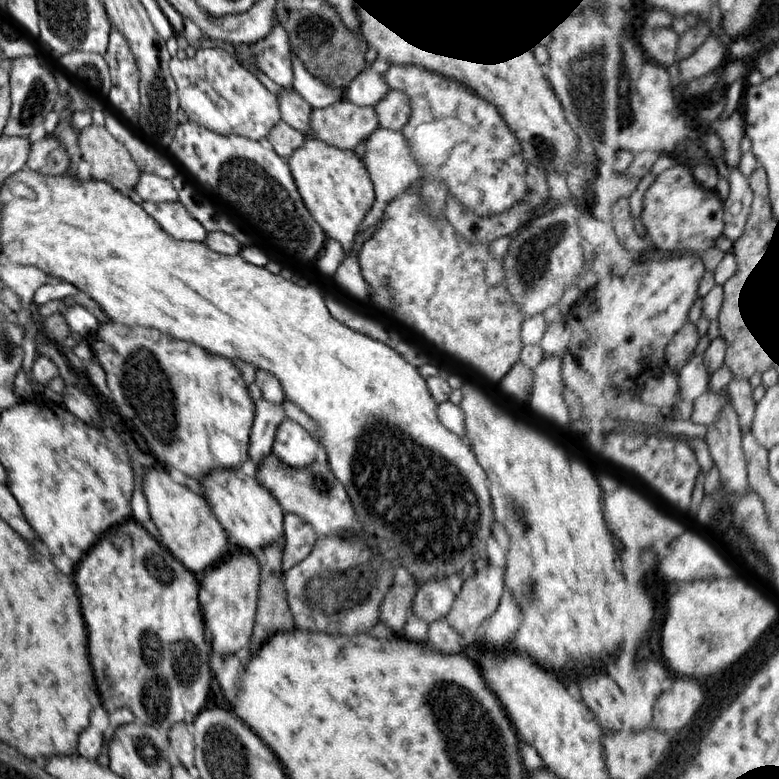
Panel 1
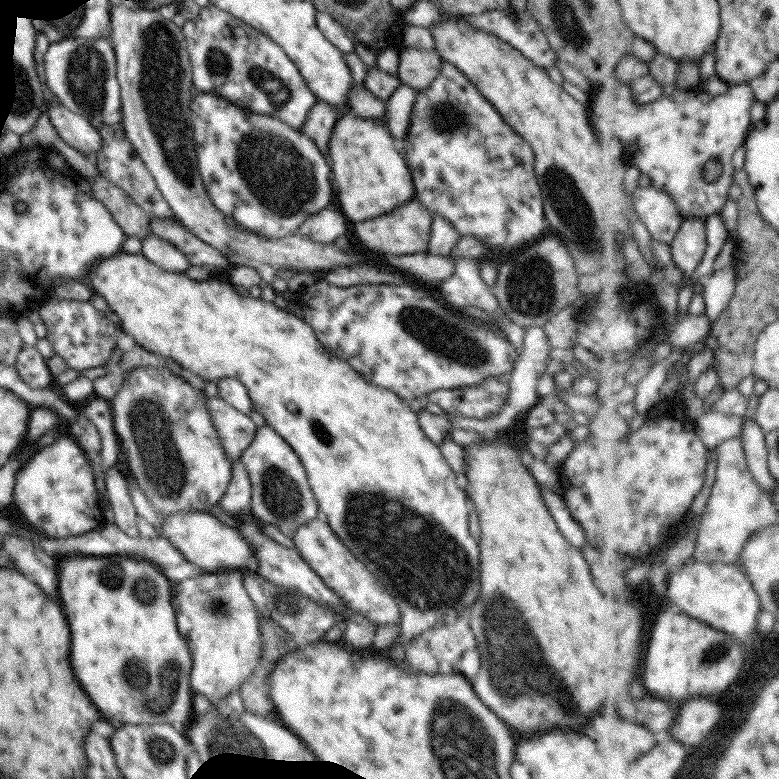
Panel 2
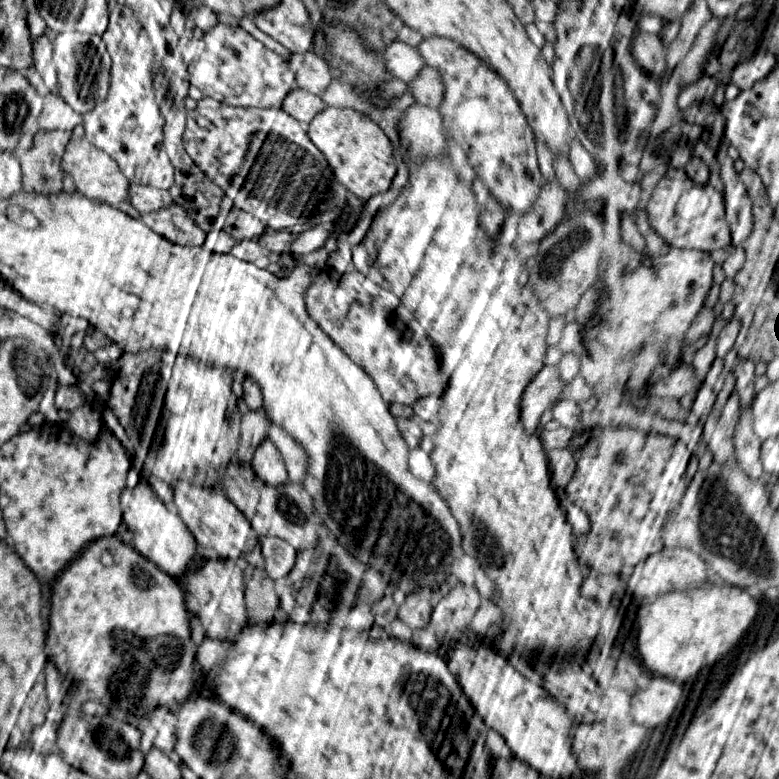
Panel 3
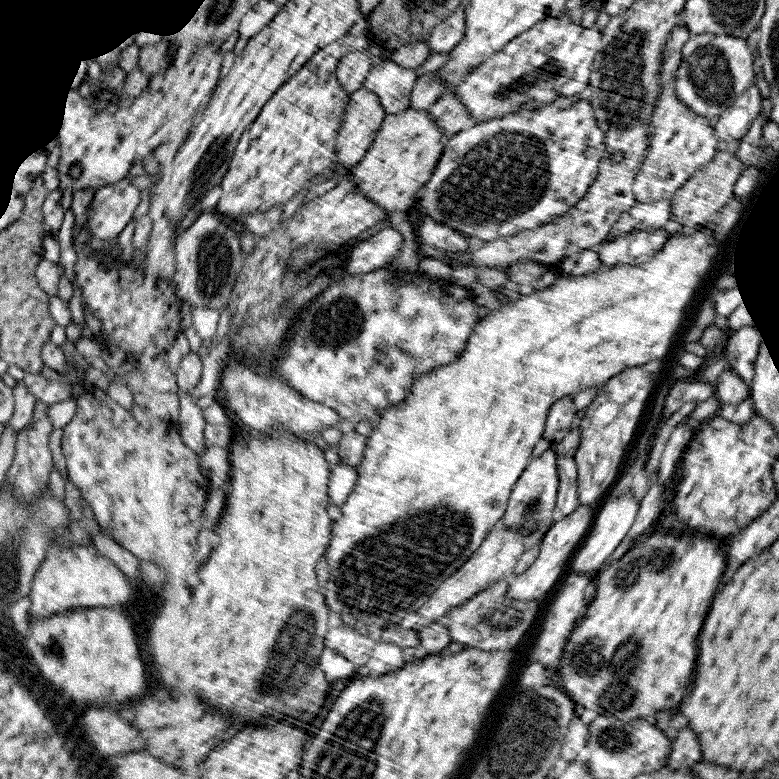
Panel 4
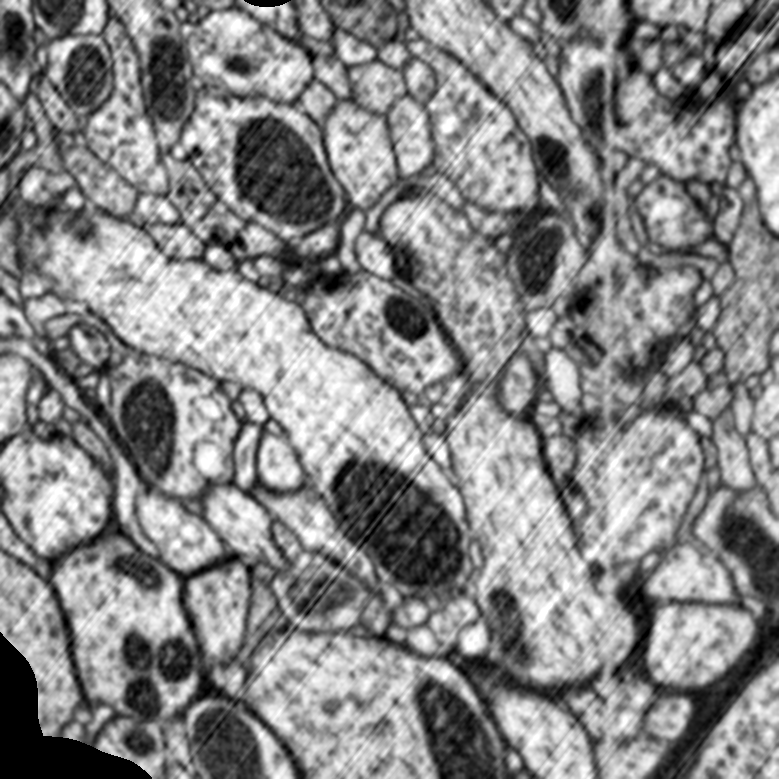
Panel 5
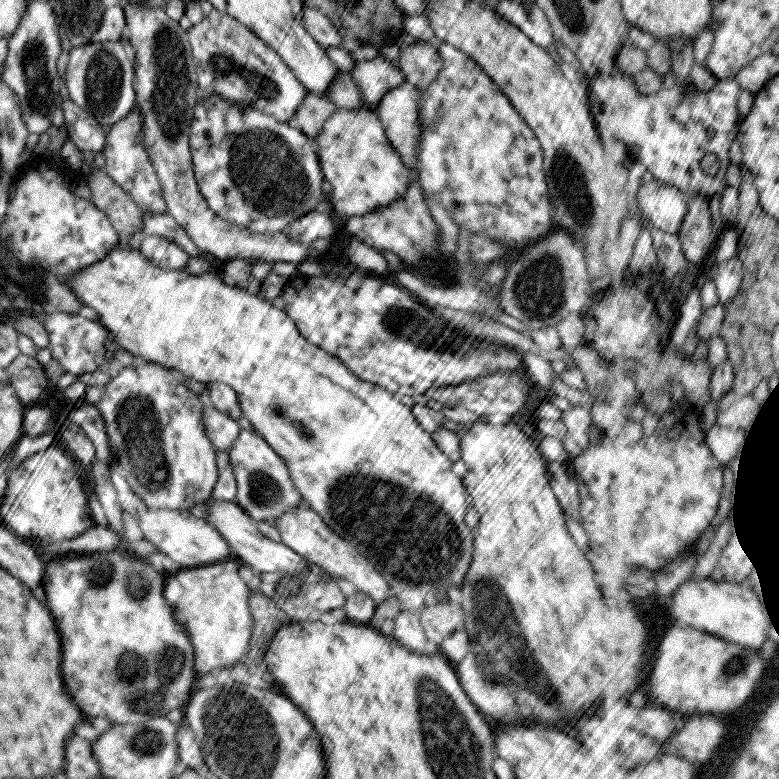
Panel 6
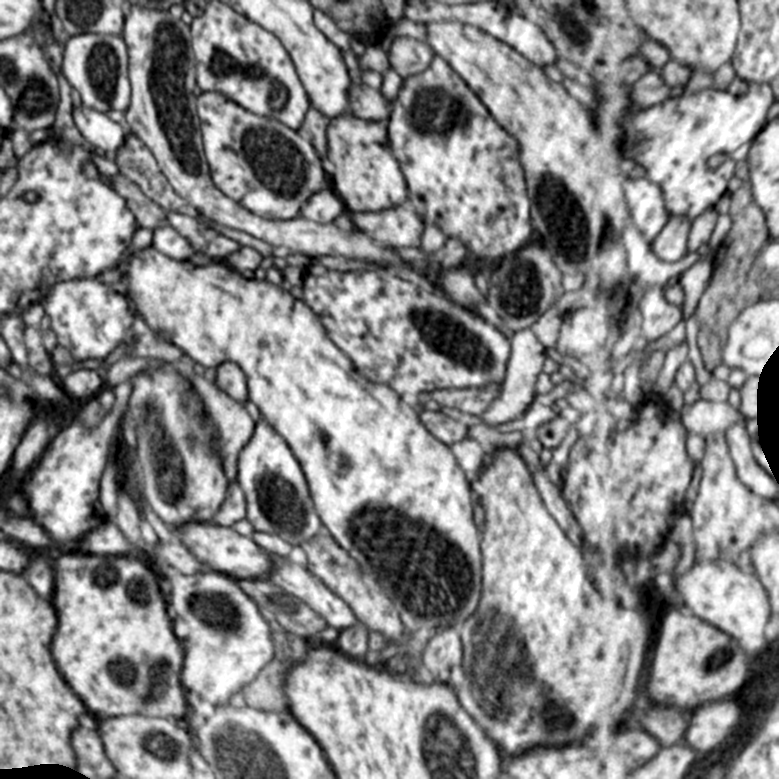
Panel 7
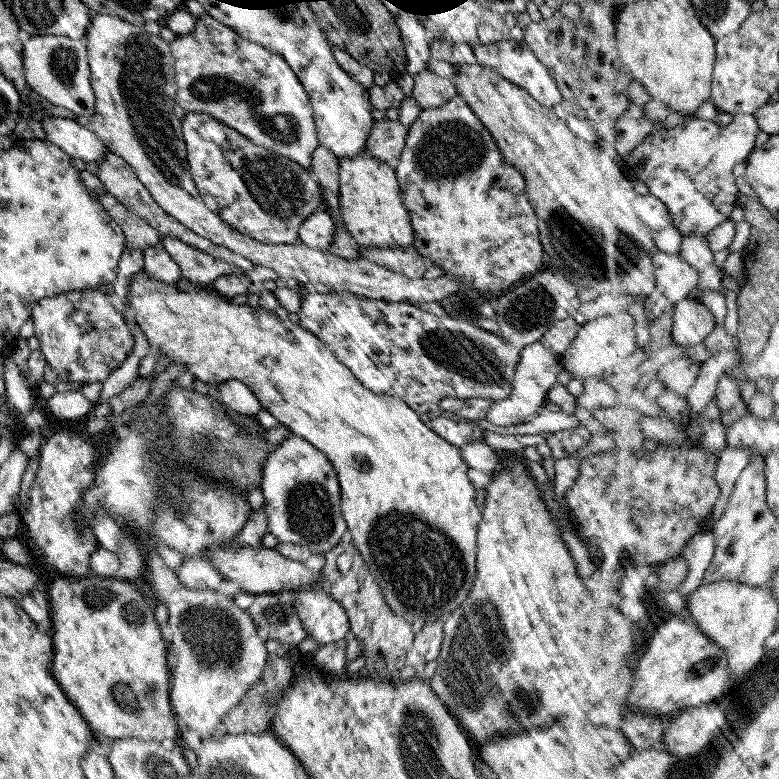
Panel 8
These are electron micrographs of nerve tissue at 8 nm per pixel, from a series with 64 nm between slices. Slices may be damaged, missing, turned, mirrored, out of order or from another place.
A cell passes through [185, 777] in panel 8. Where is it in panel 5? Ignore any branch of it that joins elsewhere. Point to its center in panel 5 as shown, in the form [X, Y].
[135, 749]

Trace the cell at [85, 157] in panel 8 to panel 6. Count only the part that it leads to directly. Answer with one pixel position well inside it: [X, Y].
[82, 129]

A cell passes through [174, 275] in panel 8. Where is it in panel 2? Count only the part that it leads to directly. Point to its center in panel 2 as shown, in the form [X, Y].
[162, 253]

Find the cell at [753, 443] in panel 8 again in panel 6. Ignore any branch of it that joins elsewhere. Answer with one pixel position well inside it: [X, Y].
[725, 443]

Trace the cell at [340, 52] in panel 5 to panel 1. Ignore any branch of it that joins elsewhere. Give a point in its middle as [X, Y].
[318, 96]

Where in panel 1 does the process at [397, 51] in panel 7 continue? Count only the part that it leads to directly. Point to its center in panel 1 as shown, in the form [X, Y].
[392, 109]

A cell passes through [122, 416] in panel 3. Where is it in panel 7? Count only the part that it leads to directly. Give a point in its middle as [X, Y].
[181, 479]

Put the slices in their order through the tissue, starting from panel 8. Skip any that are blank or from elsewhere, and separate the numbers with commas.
8, 7, 2, 6, 4, 5, 1, 3

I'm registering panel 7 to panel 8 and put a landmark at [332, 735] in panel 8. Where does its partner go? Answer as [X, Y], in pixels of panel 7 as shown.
[358, 727]

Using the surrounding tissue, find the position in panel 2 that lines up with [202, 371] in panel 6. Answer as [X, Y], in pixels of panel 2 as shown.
[217, 370]

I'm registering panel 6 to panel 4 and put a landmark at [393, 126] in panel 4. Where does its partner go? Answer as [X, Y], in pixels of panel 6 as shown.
[367, 123]

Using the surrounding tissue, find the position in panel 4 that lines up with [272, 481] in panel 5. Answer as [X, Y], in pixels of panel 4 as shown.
[539, 505]

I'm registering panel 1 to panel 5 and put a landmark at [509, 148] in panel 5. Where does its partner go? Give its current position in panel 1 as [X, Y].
[495, 154]

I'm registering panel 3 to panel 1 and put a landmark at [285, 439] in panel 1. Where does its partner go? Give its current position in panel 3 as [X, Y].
[261, 463]

